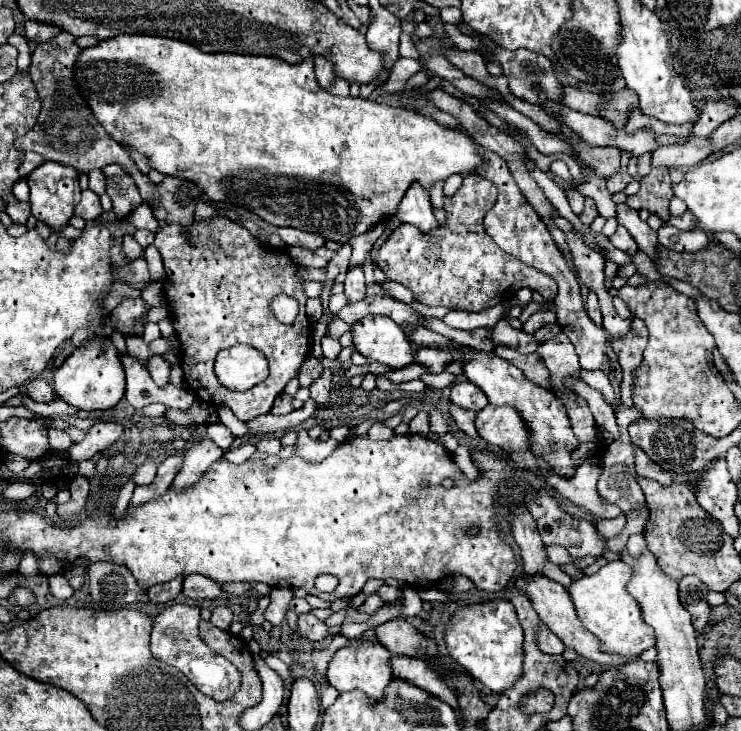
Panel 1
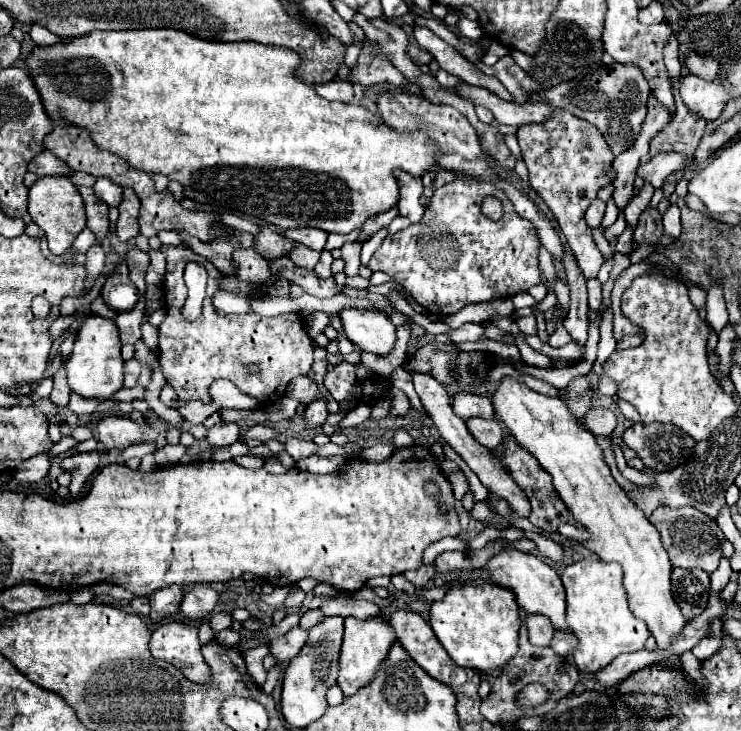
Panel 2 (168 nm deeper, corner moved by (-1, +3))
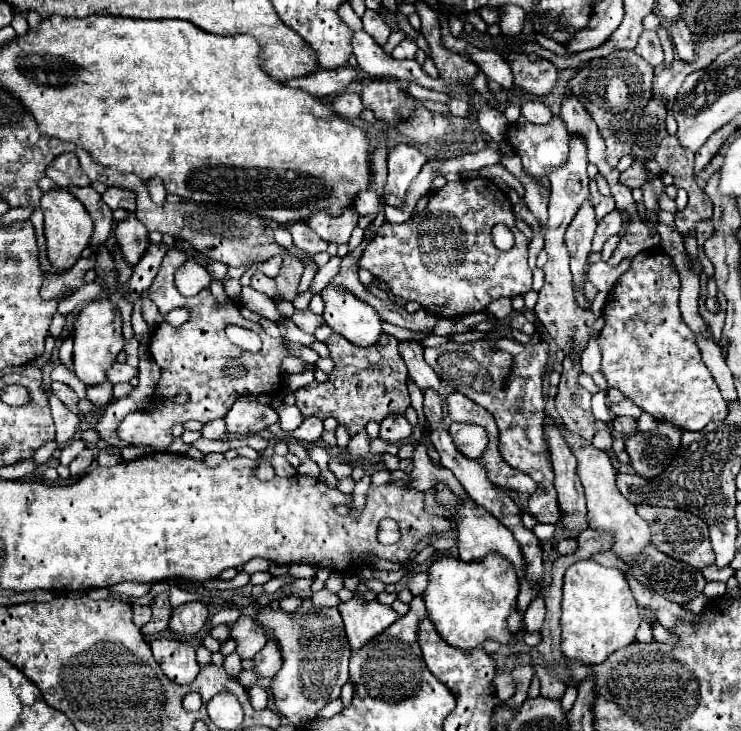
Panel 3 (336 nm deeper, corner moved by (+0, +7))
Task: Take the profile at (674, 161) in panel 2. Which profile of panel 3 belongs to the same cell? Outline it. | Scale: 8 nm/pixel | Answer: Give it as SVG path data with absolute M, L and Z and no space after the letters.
M636 161L624 173L620 173L618 181L622 185L626 185L628 189L636 189L636 187L642 187L648 181L648 175L646 175L646 169Z

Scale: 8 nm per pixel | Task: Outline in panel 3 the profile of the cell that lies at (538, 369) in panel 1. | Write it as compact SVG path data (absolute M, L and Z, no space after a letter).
M618 417L618 419L614 419L612 425L622 435L632 435L632 433L638 431L638 419L634 419L634 417Z

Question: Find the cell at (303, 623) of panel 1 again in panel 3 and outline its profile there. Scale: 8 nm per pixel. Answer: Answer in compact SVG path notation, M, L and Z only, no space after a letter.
M270 639L266 643L266 647L254 657L254 673L258 675L258 679L262 677L274 677L278 673L278 669L282 667L282 657L280 657L280 647L274 639Z

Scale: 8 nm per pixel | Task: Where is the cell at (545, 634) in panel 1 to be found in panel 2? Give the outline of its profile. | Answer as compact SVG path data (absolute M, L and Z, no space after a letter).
M529 615L527 617L527 629L529 629L529 641L537 647L549 647L551 639L555 635L555 629L551 621L543 615Z

